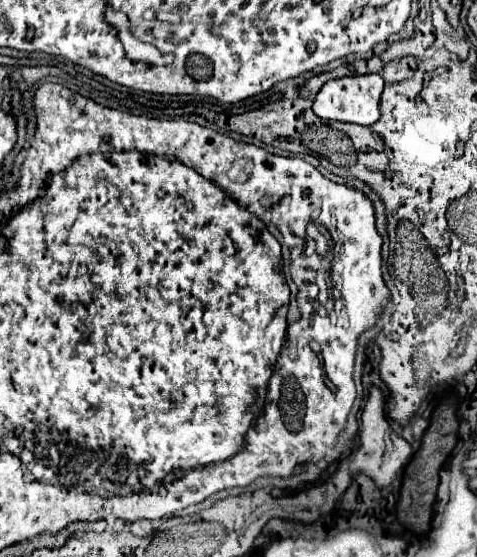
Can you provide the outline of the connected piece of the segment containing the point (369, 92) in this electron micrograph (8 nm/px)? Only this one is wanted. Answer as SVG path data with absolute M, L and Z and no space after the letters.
M365 74L365 76L345 76L337 80L329 80L315 96L313 100L313 112L327 120L339 120L339 122L353 122L361 126L371 126L379 120L379 100L383 92L383 78L379 74Z

